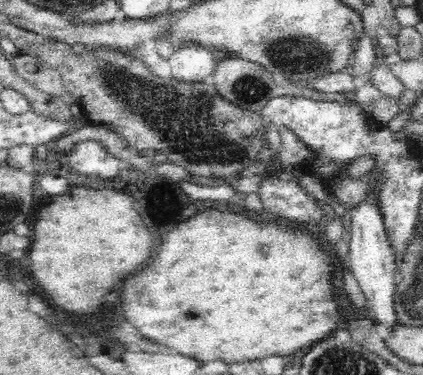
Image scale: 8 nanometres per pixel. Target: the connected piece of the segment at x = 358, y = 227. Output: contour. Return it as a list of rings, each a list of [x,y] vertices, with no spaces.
[[[376,161],[370,165],[362,176],[365,193],[361,202],[352,210],[352,230],[349,244],[349,258],[351,276],[357,280],[362,292],[371,308],[370,318],[375,326],[383,326],[389,336],[395,333],[400,325],[399,315],[395,309],[395,292],[398,283],[399,253],[389,239],[386,228],[385,214],[382,210],[382,197],[385,184],[389,180],[389,171],[385,165],[379,165]]]

